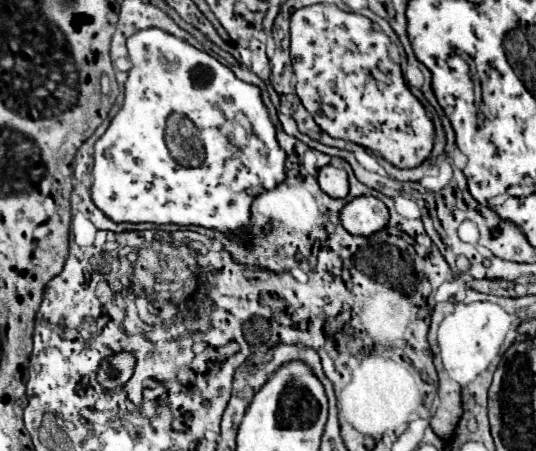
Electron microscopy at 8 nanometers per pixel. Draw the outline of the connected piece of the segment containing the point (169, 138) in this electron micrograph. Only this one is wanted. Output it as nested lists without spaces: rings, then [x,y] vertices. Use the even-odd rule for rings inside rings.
[[[158,28],[140,30],[134,36],[130,36],[128,38],[128,52],[130,52],[132,70],[128,72],[128,80],[126,80],[124,85],[122,108],[112,118],[112,122],[110,122],[108,130],[104,132],[104,136],[94,144],[94,168],[92,168],[92,190],[90,190],[92,192],[92,202],[96,204],[98,210],[104,212],[104,216],[108,216],[116,224],[122,224],[122,222],[128,222],[128,224],[150,222],[150,224],[158,224],[158,226],[160,224],[204,226],[204,228],[218,230],[218,232],[228,234],[228,236],[238,234],[242,246],[250,246],[252,234],[250,234],[248,228],[250,228],[250,204],[252,204],[252,200],[260,192],[272,190],[274,186],[284,182],[284,176],[286,176],[286,172],[284,172],[286,152],[276,142],[276,130],[274,130],[274,124],[272,124],[272,120],[268,116],[266,106],[262,104],[260,88],[238,80],[230,72],[230,68],[226,68],[224,64],[220,64],[218,60],[208,56],[206,52],[196,50],[194,46],[186,44],[184,40],[178,40],[178,38],[166,34],[164,30],[158,30]],[[240,116],[246,118],[246,126],[240,122]]]

